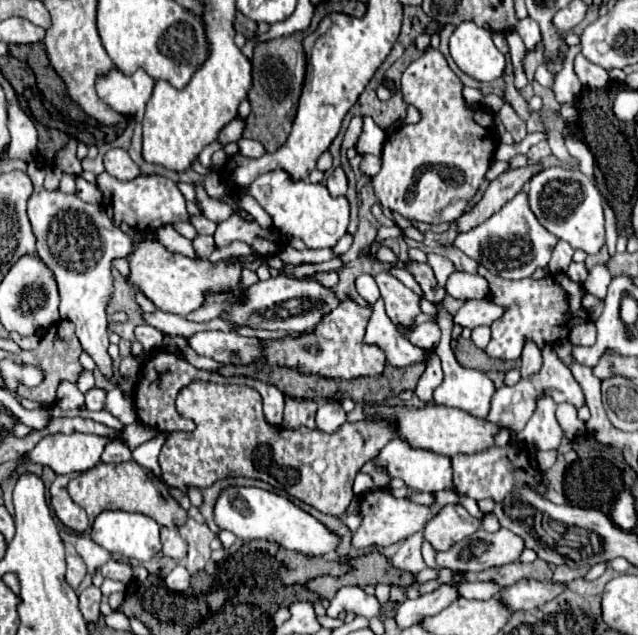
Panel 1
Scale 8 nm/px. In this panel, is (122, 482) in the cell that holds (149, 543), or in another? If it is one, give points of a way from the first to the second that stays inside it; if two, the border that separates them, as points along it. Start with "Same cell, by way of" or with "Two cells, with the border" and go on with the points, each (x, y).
Two cells, with the border (91, 522), (96, 520), (96, 517), (102, 511), (120, 510), (147, 515), (154, 519), (158, 525), (161, 525), (162, 529)

